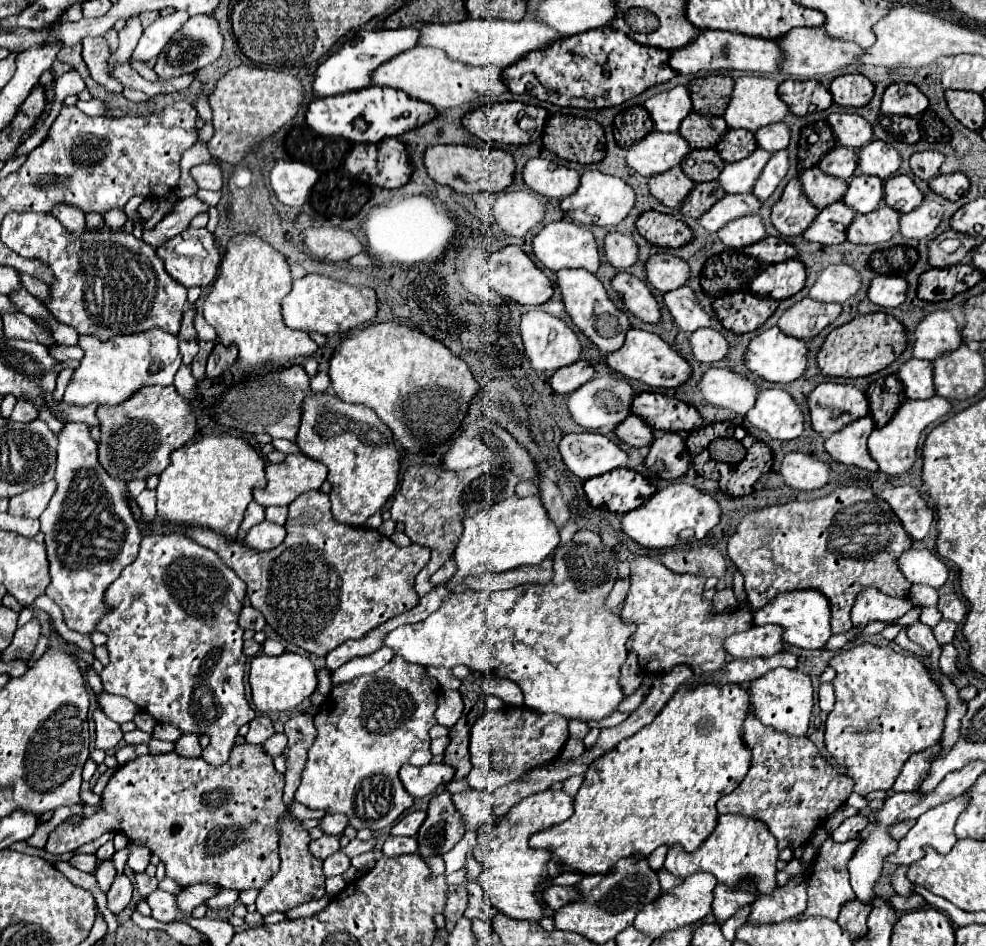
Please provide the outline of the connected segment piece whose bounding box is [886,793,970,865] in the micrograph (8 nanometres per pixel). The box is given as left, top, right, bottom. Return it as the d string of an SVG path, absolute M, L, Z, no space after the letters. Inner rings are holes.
M962 793L962 795L954 797L954 799L950 799L950 801L942 803L942 805L938 805L938 807L934 807L934 809L930 809L930 811L926 811L924 815L920 815L918 821L916 821L916 825L908 831L908 835L898 841L896 853L888 855L886 861L888 861L888 863L896 863L896 865L910 865L910 863L922 859L924 847L932 847L932 849L936 849L936 851L942 853L942 855L948 853L948 851L954 847L954 843L958 841L956 835L954 835L954 825L956 825L958 817L960 817L960 811L964 811L964 809L968 807L968 803L970 803L970 795L968 795L968 793Z

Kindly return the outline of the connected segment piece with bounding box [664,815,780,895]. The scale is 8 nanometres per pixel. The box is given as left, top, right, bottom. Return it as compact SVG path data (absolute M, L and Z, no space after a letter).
M720 815L712 835L692 853L682 851L682 847L670 847L664 867L676 877L686 879L692 873L712 873L720 885L736 887L740 881L752 881L758 895L772 895L776 891L776 861L780 849L768 827L752 817L742 815Z

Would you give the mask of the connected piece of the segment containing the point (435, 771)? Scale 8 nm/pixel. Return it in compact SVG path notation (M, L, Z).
M428 763L424 767L404 765L400 769L400 779L412 797L430 795L436 787L448 783L454 777L454 767L446 763Z

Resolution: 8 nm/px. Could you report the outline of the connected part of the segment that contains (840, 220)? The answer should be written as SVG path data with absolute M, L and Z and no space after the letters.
M842 201L832 203L830 207L824 207L818 213L818 219L804 231L806 241L822 243L822 245L836 245L846 239L846 229L852 223L856 213L846 207Z

